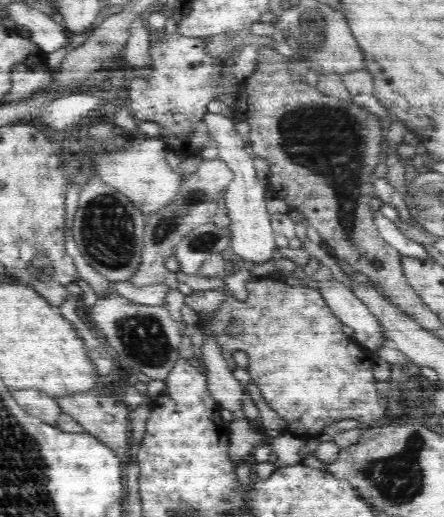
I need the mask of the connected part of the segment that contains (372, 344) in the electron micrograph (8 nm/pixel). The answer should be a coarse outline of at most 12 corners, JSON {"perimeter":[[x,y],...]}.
{"perimeter":[[333,278],[316,289],[356,339],[374,353],[385,328],[368,306]]}

